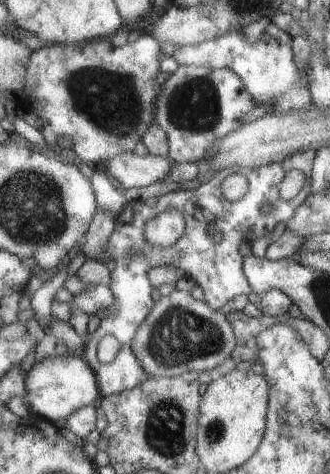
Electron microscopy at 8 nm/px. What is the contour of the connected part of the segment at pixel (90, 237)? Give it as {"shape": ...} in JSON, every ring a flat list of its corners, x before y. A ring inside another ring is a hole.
{"shape":[[98,205,98,211,94,213,94,220,90,225,86,238,86,242,83,246,83,254,88,259,94,257,100,257,106,249,106,243,108,243,108,237,112,235,114,229,116,229,117,216,108,211,108,209,102,209]]}

